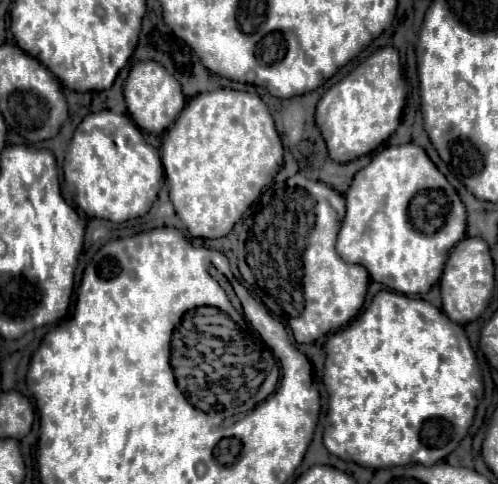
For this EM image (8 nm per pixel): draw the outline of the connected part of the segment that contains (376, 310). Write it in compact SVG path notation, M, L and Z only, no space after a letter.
M382 290L374 296L372 304L352 322L346 326L346 330L340 330L336 334L332 334L326 342L326 364L324 364L324 381L321 378L319 388L321 410L318 417L316 428L328 428L324 430L324 446L338 458L346 460L346 462L356 462L360 466L366 468L392 468L394 464L410 464L416 454L420 450L424 450L424 458L420 456L420 464L436 464L438 456L440 460L446 458L458 444L460 440L466 436L468 428L472 426L472 418L474 418L478 400L475 396L475 390L482 387L482 378L477 366L474 350L470 348L470 342L464 334L464 328L456 322L452 322L444 312L440 312L436 306L432 306L426 300L420 298L408 298L404 294L398 292L390 292L390 290Z

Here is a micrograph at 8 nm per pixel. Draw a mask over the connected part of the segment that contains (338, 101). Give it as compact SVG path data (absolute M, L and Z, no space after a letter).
M386 46L364 60L350 80L330 88L318 102L316 126L326 140L334 162L350 162L376 150L401 123L406 100L406 82L396 48Z

